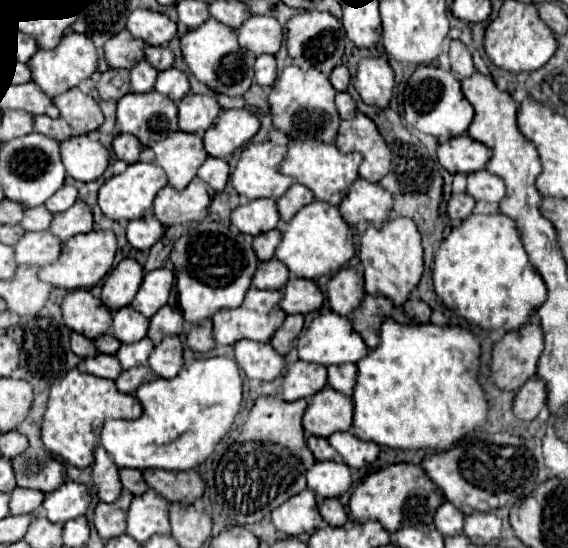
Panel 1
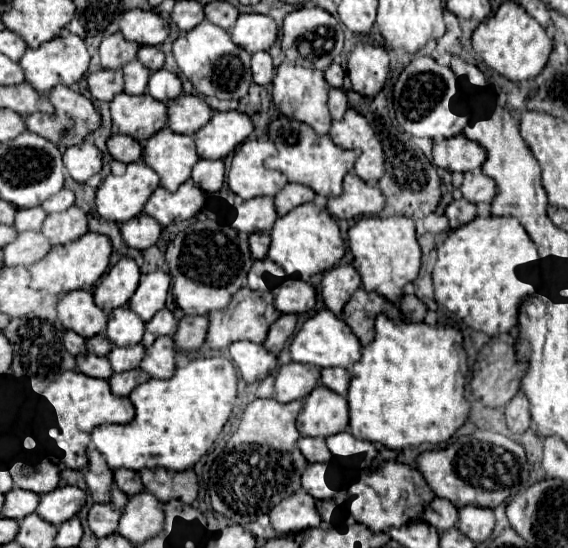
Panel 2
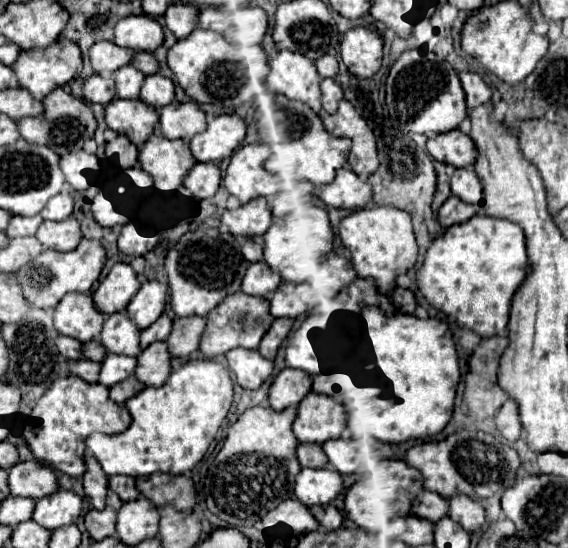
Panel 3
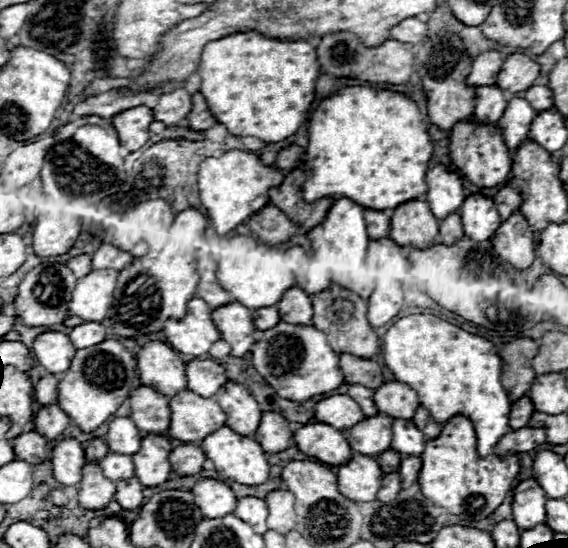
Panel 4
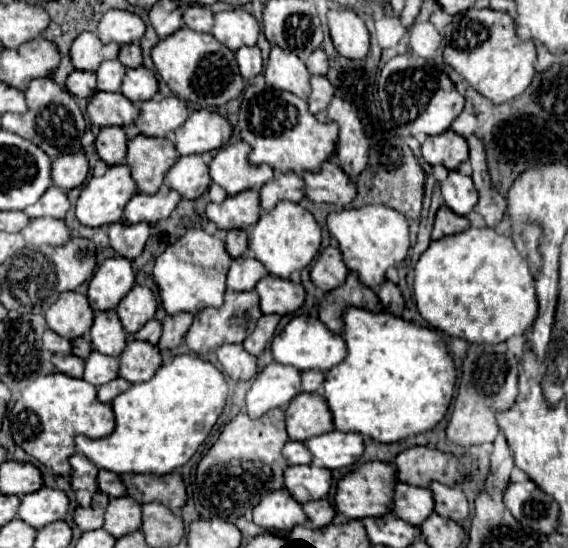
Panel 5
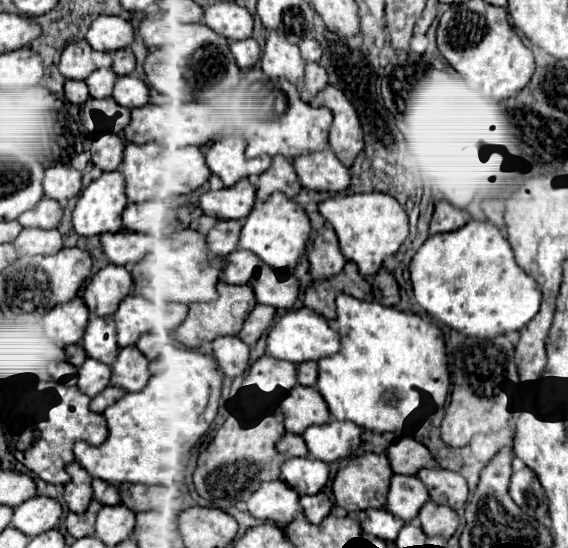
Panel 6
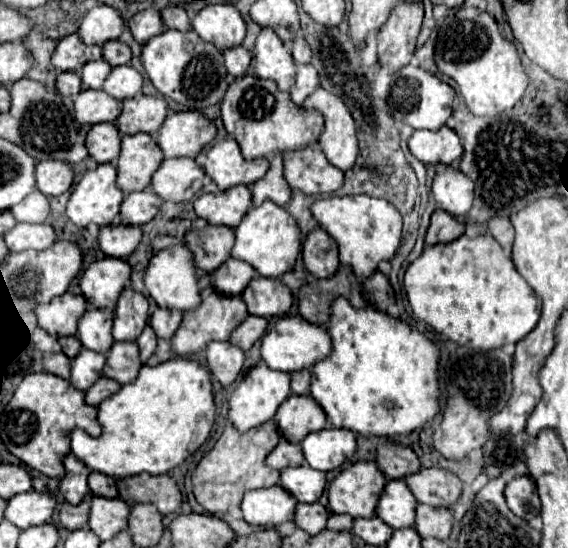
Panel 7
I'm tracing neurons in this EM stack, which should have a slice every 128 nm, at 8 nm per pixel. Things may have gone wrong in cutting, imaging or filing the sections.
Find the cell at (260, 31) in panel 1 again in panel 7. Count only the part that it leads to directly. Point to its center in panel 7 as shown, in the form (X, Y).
(222, 25)

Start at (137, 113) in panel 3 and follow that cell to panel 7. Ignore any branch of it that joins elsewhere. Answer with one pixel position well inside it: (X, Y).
(92, 107)

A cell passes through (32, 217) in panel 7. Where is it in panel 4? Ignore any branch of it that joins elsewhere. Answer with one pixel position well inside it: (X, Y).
(254, 510)

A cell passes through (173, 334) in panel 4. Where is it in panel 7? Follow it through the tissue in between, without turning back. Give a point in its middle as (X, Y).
(224, 163)

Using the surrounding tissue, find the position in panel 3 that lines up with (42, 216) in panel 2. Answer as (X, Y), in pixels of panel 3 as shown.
(43, 221)

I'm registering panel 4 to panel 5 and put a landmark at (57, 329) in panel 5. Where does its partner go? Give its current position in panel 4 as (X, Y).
(377, 492)

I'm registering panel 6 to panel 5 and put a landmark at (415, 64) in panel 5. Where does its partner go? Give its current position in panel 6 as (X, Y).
(415, 56)

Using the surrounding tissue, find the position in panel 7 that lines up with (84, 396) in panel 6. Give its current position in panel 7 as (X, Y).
(84, 388)

